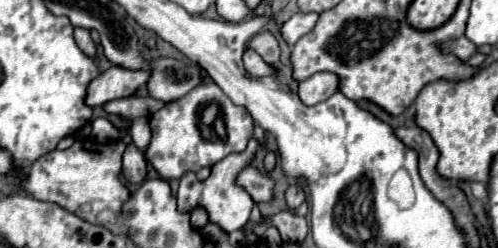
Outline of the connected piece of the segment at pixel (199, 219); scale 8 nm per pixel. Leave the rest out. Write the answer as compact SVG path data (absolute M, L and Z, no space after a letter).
M197 207L191 214L190 217L191 226L195 229L199 229L206 224L210 223L207 212L201 207Z

